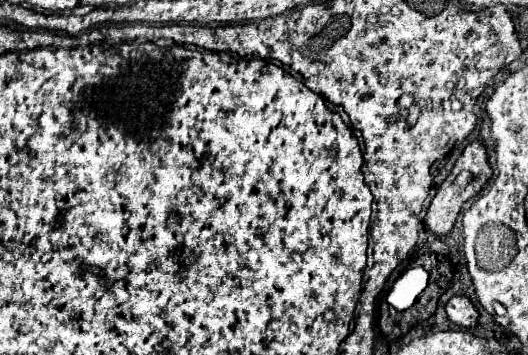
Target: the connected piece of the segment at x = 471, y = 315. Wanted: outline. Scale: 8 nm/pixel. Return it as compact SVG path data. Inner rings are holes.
M466 296L450 298L450 302L446 304L446 314L448 314L450 322L454 322L456 326L462 326L462 328L474 328L478 324L478 316L480 316L476 306Z

